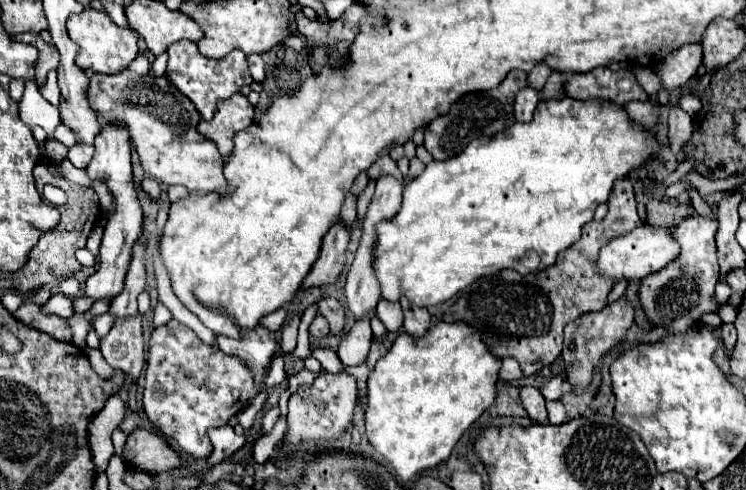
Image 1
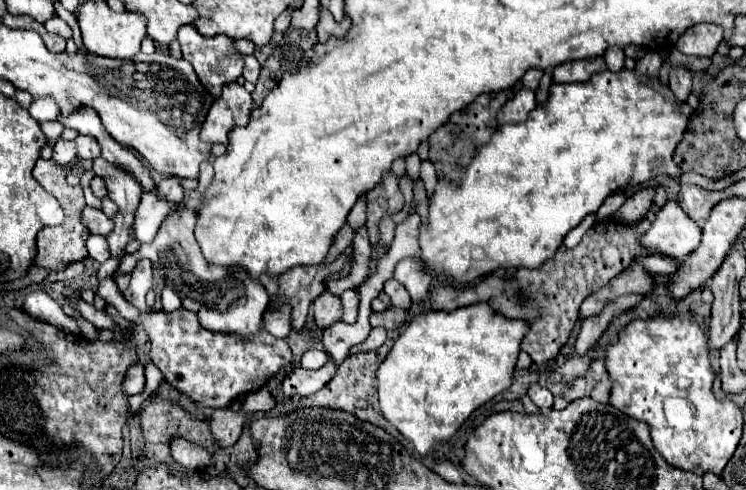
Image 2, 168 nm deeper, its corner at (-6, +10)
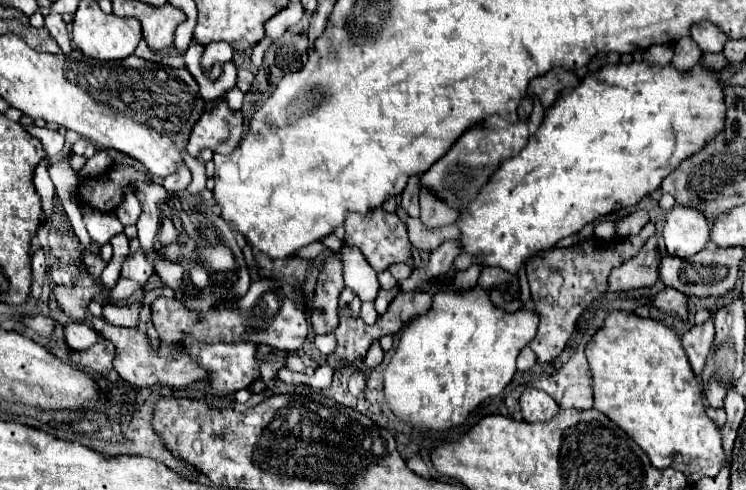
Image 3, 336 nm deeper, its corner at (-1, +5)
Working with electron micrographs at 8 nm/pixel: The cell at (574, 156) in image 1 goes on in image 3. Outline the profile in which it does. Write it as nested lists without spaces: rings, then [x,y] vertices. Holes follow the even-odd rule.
[[[630,63],[630,65],[604,65],[600,67],[596,73],[588,73],[584,77],[584,81],[580,81],[578,87],[574,89],[564,89],[558,99],[546,109],[544,113],[544,133],[536,133],[534,137],[528,139],[526,147],[522,149],[522,153],[518,153],[516,157],[510,157],[508,161],[502,161],[500,167],[496,169],[496,173],[492,173],[490,181],[486,181],[486,185],[480,189],[478,193],[478,199],[470,205],[466,205],[458,219],[456,219],[456,225],[460,229],[460,239],[458,239],[458,245],[462,249],[462,253],[468,253],[468,255],[474,255],[474,257],[480,257],[480,266],[494,266],[502,267],[504,271],[516,275],[520,271],[520,267],[524,265],[524,261],[534,253],[542,251],[542,249],[550,249],[554,247],[562,237],[568,237],[572,233],[578,233],[586,223],[590,221],[596,221],[596,219],[602,219],[604,215],[612,213],[618,209],[618,205],[622,203],[622,207],[630,207],[630,205],[636,205],[644,195],[650,195],[652,191],[656,191],[662,183],[662,179],[666,175],[670,175],[670,171],[674,171],[680,161],[684,157],[690,157],[694,155],[704,143],[708,143],[710,139],[714,139],[714,135],[718,131],[724,129],[724,117],[726,117],[726,111],[724,111],[724,95],[722,95],[722,85],[716,77],[716,73],[712,71],[706,71],[702,69],[700,65],[696,65],[694,71],[690,73],[680,73],[676,71],[672,65],[666,65],[666,67],[650,67],[648,63]]]

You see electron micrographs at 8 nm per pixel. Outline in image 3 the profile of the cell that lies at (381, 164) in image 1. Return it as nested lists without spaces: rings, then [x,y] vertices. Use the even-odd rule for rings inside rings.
[[[376,207],[366,215],[348,215],[344,229],[346,229],[344,243],[356,245],[368,259],[370,267],[378,273],[386,271],[392,263],[406,263],[410,259],[410,241],[408,241],[406,225],[400,221],[396,213],[388,213],[382,207]]]

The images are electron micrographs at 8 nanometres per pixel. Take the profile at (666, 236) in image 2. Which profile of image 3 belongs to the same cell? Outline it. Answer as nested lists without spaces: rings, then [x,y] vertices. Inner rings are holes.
[[[676,205],[668,211],[662,235],[668,255],[690,257],[704,249],[710,239],[710,229],[706,217],[700,211]]]

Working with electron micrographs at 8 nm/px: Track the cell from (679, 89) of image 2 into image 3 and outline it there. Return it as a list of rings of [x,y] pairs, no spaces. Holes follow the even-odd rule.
[[[684,37],[674,47],[672,67],[678,71],[692,71],[698,65],[700,55],[702,55],[702,51],[696,47],[696,43],[692,43],[690,37]]]

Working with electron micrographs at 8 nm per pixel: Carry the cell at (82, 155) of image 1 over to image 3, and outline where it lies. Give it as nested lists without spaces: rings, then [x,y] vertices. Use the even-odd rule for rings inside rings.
[[[78,139],[74,145],[72,145],[72,151],[76,153],[76,155],[82,155],[82,157],[86,157],[86,159],[90,159],[94,153],[96,153],[96,147],[94,147],[94,143],[92,141],[88,141],[88,139]]]

